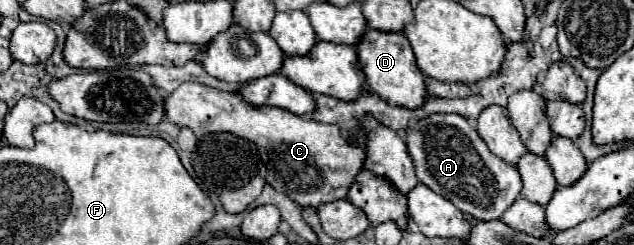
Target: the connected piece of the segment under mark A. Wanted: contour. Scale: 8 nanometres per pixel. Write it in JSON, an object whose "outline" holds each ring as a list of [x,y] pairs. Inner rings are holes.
{"outline":[[[429,115],[407,129],[407,141],[419,181],[479,221],[501,219],[521,195],[523,181],[519,171],[493,155],[479,133],[461,115]]]}

